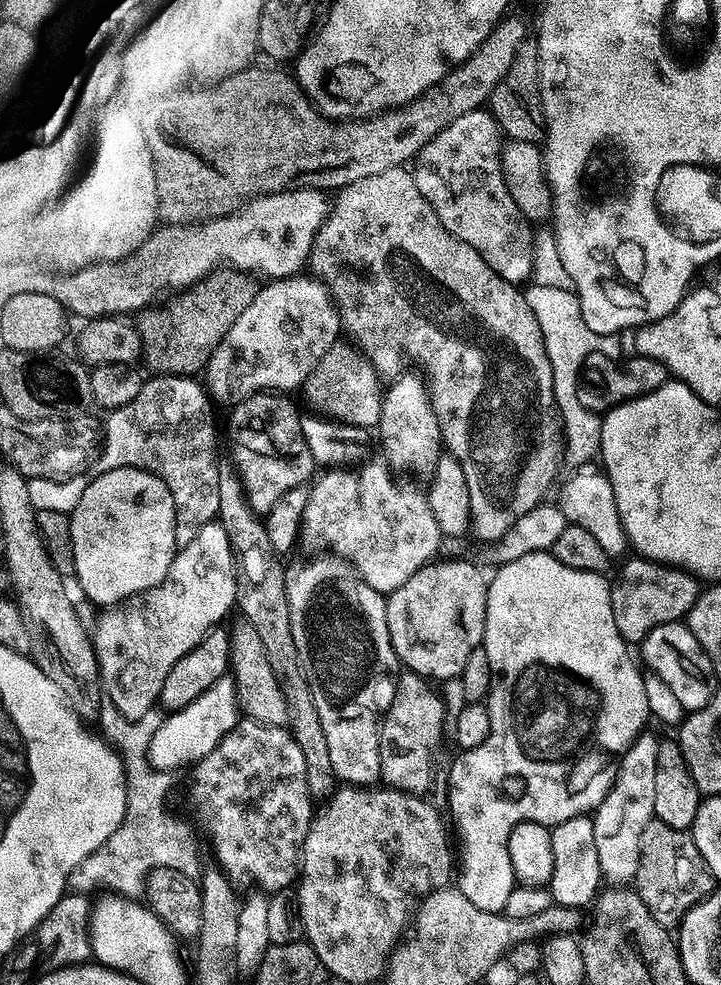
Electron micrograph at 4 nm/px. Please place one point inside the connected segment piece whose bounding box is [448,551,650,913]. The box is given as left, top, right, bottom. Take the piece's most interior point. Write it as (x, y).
(565, 699)

